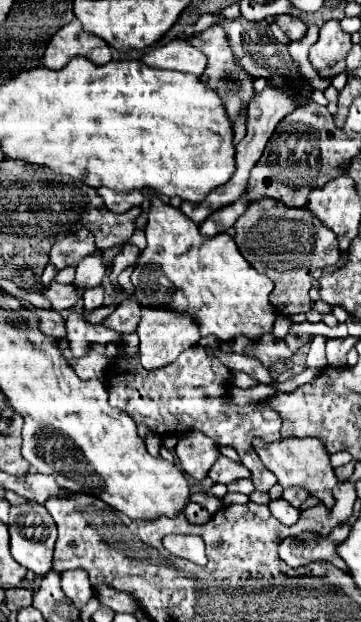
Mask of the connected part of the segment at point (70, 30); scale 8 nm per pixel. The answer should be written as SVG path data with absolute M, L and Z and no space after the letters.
M73 20L49 40L41 64L51 70L61 70L73 56L85 56L101 66L111 62L111 48L99 36L85 32L81 22Z

